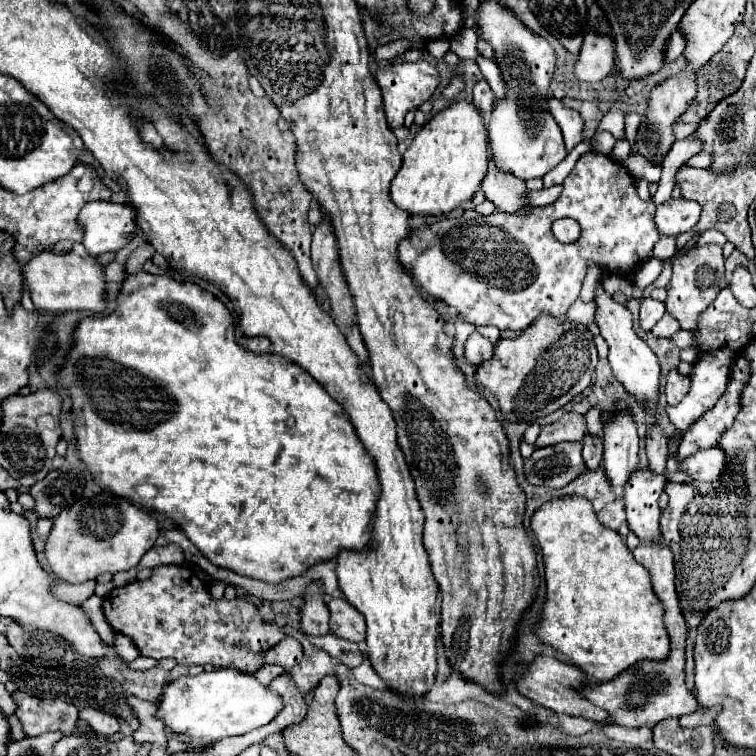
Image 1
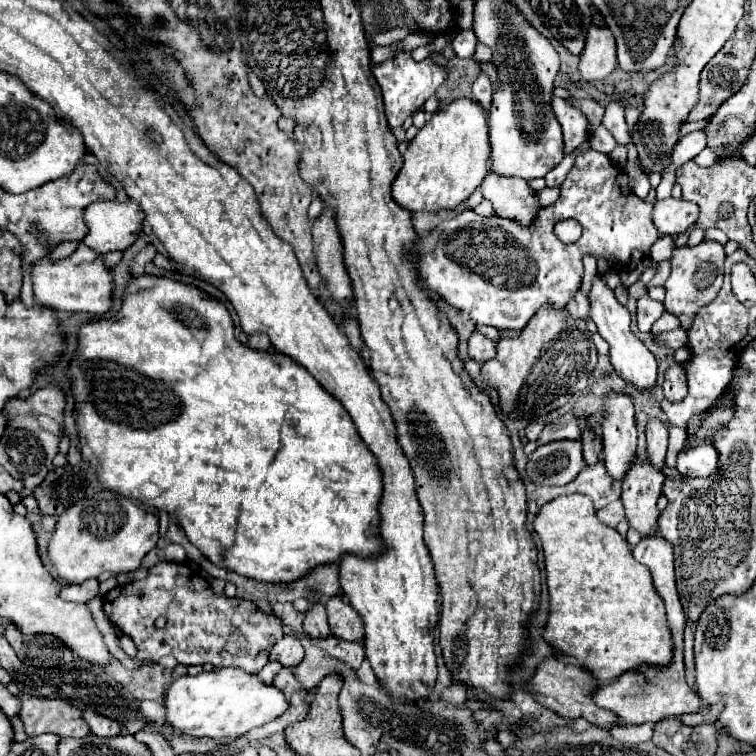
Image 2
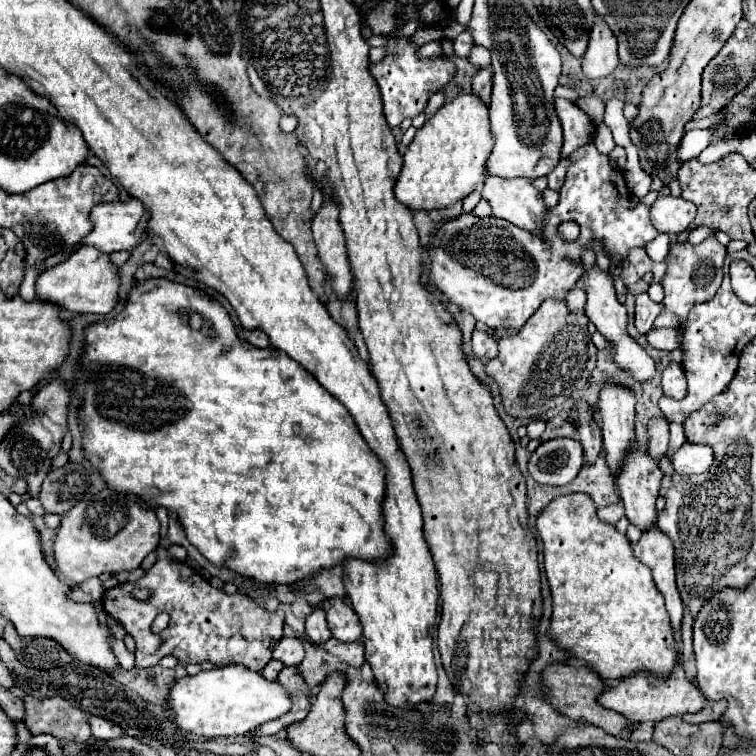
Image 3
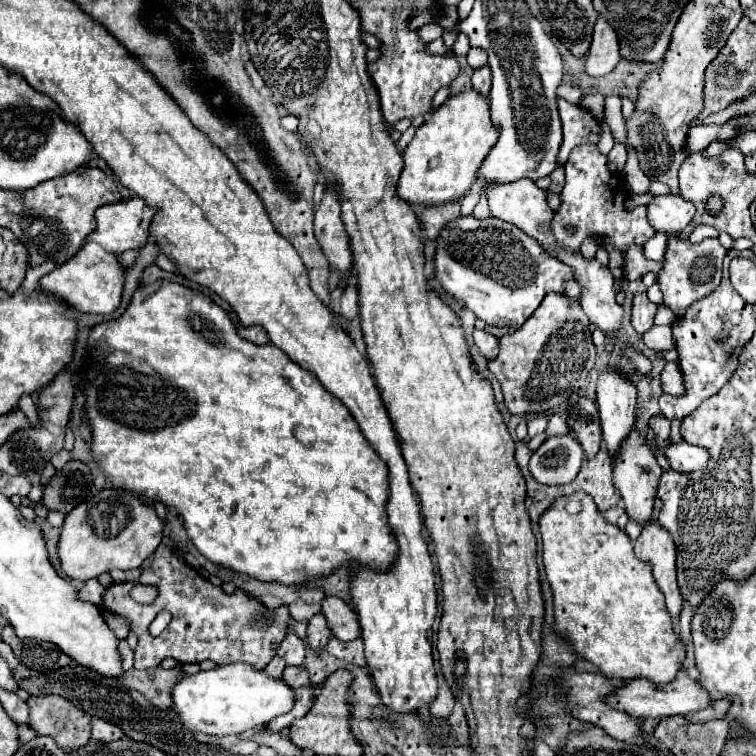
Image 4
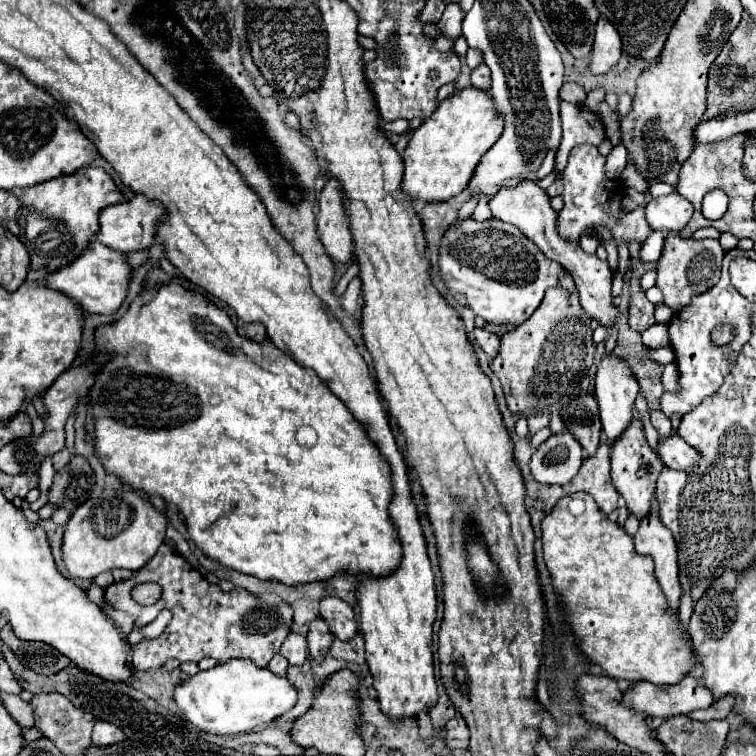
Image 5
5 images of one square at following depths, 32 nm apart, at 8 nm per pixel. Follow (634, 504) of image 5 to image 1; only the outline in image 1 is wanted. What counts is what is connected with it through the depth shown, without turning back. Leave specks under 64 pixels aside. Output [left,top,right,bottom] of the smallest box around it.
[624,468,666,540]

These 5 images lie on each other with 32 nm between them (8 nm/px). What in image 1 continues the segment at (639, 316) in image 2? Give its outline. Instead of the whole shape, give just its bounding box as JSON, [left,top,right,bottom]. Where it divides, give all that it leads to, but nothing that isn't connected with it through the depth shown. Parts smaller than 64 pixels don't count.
[640,298,666,330]

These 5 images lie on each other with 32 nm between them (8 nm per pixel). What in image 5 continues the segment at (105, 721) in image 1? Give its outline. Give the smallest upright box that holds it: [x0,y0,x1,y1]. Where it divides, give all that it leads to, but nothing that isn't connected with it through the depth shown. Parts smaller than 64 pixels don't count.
[92,722,126,748]

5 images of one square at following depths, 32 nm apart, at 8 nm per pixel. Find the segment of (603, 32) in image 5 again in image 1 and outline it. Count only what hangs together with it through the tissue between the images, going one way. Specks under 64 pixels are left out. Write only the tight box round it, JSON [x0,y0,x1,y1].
[574,30,616,82]

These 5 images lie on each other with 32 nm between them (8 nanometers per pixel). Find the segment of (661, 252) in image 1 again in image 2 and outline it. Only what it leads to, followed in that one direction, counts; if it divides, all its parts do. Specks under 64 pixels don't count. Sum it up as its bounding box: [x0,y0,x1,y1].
[650,236,674,262]

